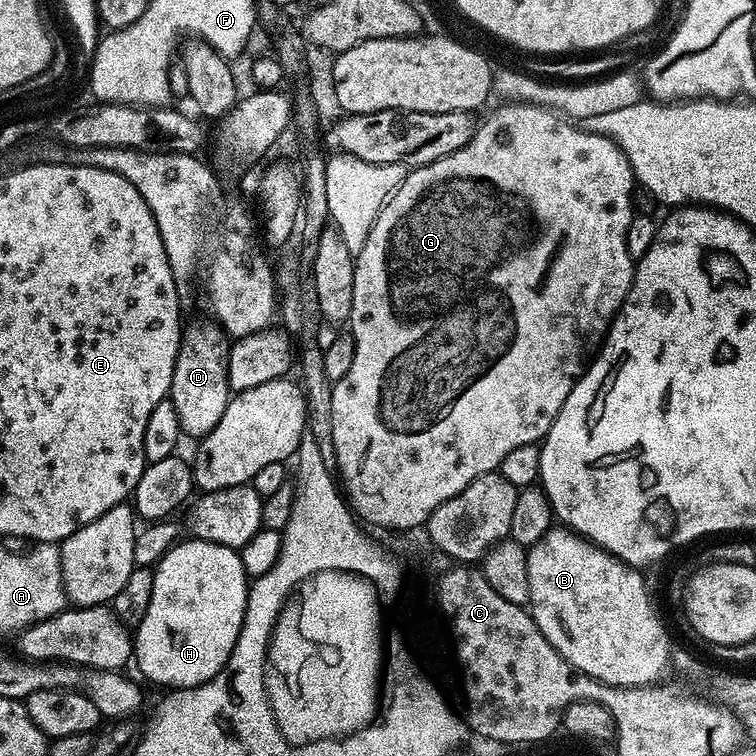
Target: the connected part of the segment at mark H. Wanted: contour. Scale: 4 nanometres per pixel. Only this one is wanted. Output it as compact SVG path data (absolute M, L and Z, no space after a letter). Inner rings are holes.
M187 538L179 544L173 543L155 561L154 571L152 573L152 589L150 590L150 598L146 606L146 614L140 619L139 624L134 628L134 664L140 667L140 672L148 680L153 680L156 684L165 684L165 689L175 690L178 688L197 688L200 684L204 684L207 680L212 680L228 663L230 654L236 645L236 639L240 633L240 627L244 621L244 607L248 601L248 589L250 587L249 577L244 574L244 567L240 562L239 551L235 548L227 548L221 544L214 542L206 542L195 538Z

